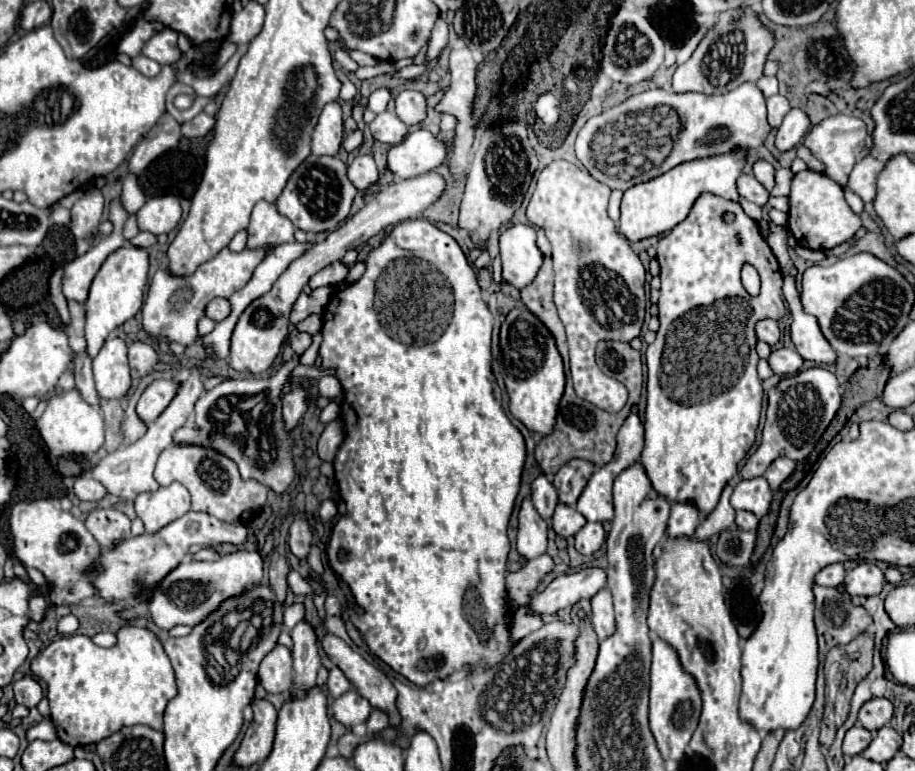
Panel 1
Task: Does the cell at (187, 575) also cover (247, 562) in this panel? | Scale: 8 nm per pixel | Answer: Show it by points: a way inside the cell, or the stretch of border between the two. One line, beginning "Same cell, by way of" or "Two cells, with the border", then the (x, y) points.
Same cell, by way of (216, 571)

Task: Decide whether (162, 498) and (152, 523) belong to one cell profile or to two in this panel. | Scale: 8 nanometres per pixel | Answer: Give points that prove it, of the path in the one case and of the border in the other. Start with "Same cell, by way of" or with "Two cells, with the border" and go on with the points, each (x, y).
Same cell, by way of (157, 511)

